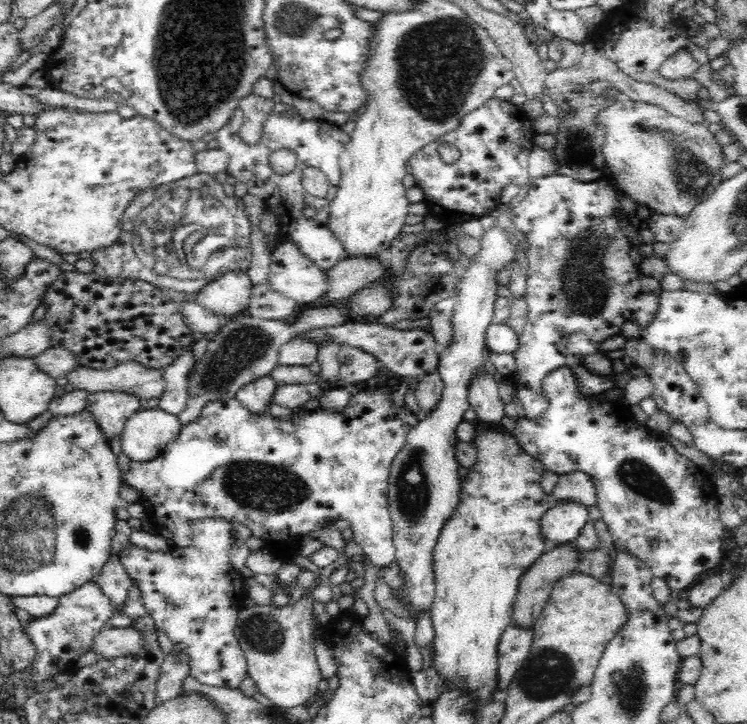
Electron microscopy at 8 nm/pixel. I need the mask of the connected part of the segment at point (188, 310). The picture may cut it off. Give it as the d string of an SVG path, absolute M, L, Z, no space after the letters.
M182 301L180 303L180 313L184 316L186 324L194 331L204 334L209 338L214 336L220 326L226 324L228 318L216 315L214 312L203 308L195 301Z

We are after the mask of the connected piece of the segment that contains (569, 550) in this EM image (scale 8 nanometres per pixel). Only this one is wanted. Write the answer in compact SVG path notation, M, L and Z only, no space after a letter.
M572 542L562 544L562 546L556 546L550 552L545 552L545 554L538 557L535 564L532 564L521 577L518 594L516 600L514 600L512 625L518 625L522 628L530 628L533 626L542 614L543 608L546 606L549 598L549 593L554 589L556 582L564 576L578 571L578 558L580 558L580 554L580 550Z

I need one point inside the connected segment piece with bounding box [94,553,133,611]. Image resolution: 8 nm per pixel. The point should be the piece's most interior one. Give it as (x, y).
(113, 580)

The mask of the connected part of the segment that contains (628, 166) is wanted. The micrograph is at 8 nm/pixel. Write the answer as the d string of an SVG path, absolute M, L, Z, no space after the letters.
M627 99L617 100L603 109L596 118L596 123L606 127L606 142L602 144L601 151L607 172L628 197L652 209L654 213L687 216L723 182L721 170L726 161L722 146L705 122L689 123L656 104Z

